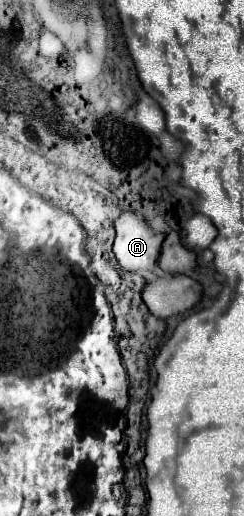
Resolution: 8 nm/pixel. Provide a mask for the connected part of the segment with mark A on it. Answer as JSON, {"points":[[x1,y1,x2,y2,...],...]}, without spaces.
{"points":[[131,211,121,213,121,217,115,221,115,231,117,237,113,253,119,265,131,273,153,273,165,237,161,233,151,231,147,223]]}

